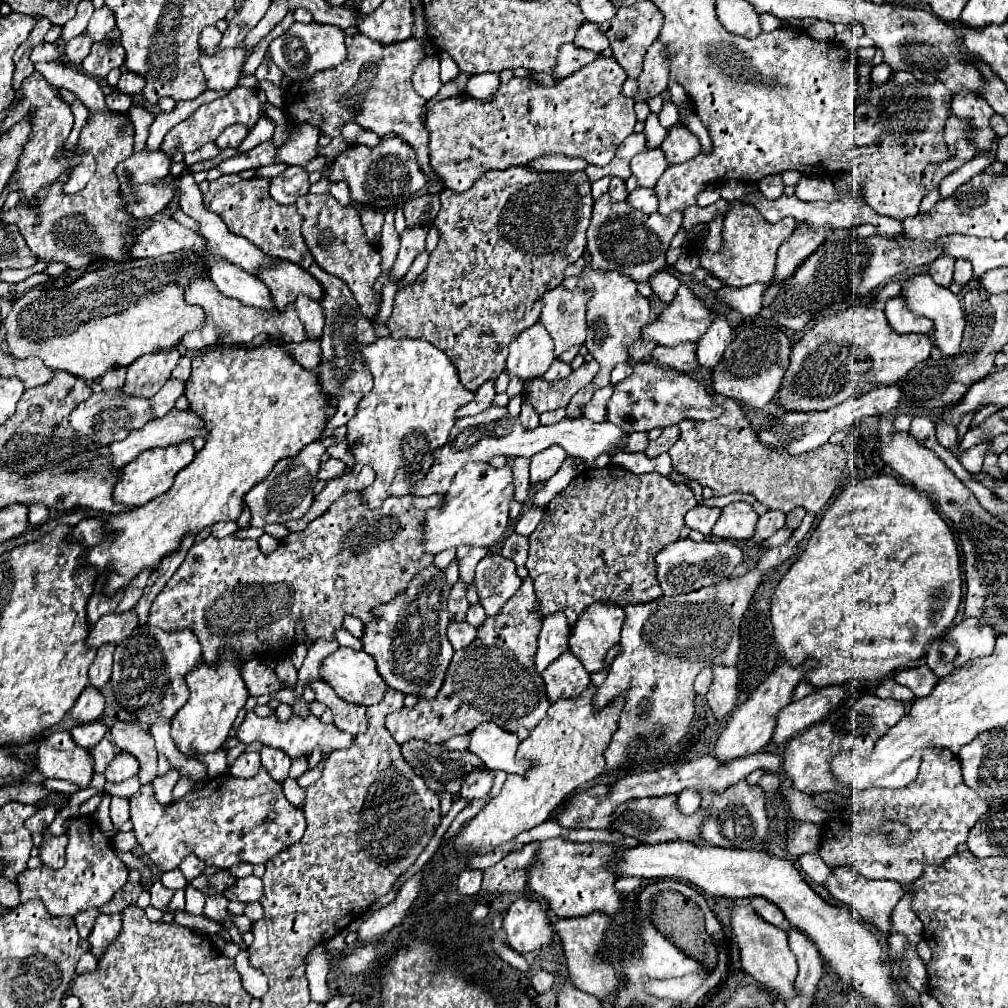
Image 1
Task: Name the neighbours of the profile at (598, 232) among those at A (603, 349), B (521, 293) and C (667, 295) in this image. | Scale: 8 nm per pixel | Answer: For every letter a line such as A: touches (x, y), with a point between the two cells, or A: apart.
A: touches (608, 270)
B: touches (589, 225)
C: touches (656, 273)

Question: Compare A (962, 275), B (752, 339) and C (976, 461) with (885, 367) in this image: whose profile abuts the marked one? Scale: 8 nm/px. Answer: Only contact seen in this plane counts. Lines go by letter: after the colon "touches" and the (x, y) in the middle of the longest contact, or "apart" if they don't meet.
A: apart
B: touches (785, 371)
C: apart

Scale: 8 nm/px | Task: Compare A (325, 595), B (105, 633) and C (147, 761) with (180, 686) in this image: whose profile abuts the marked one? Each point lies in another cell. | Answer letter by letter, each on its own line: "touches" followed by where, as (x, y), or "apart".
A: touches (178, 630)
B: touches (127, 636)
C: touches (140, 725)

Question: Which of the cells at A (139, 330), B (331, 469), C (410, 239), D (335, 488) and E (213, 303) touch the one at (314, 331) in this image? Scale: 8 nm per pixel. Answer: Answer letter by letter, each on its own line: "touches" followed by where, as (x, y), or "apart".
A: apart
B: apart
C: apart
D: apart
E: touches (301, 321)

